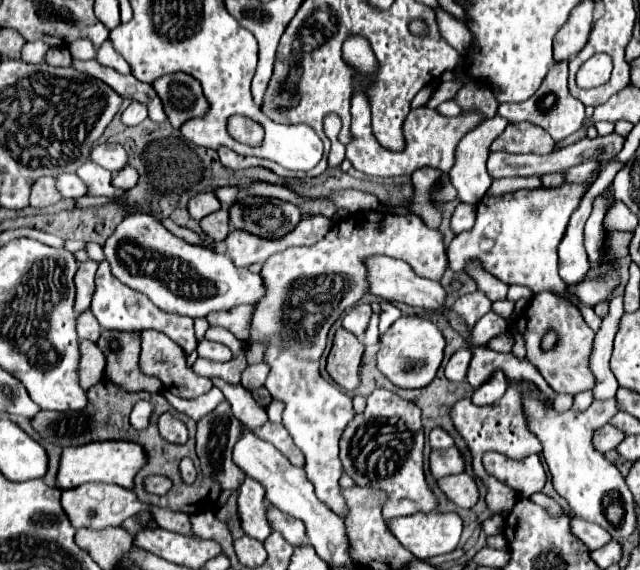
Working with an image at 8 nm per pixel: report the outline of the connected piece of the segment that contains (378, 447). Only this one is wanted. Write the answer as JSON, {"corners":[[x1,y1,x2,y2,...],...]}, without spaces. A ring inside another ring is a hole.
{"corners":[[378,388,368,396,366,410,348,422,340,438,340,460,344,472,358,486,380,488,388,494,382,508,384,520,410,516,414,512,432,512,436,508,438,502,424,478,422,450,424,432,418,406,384,388]]}

